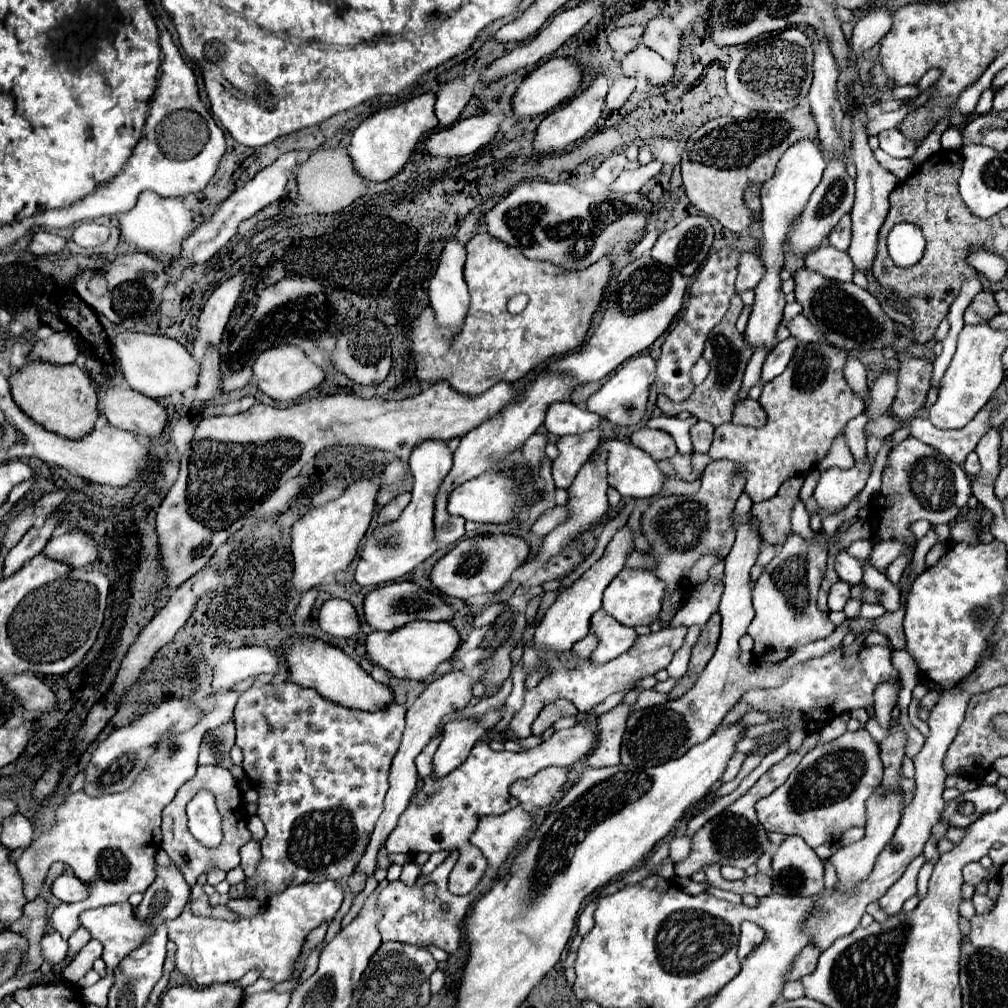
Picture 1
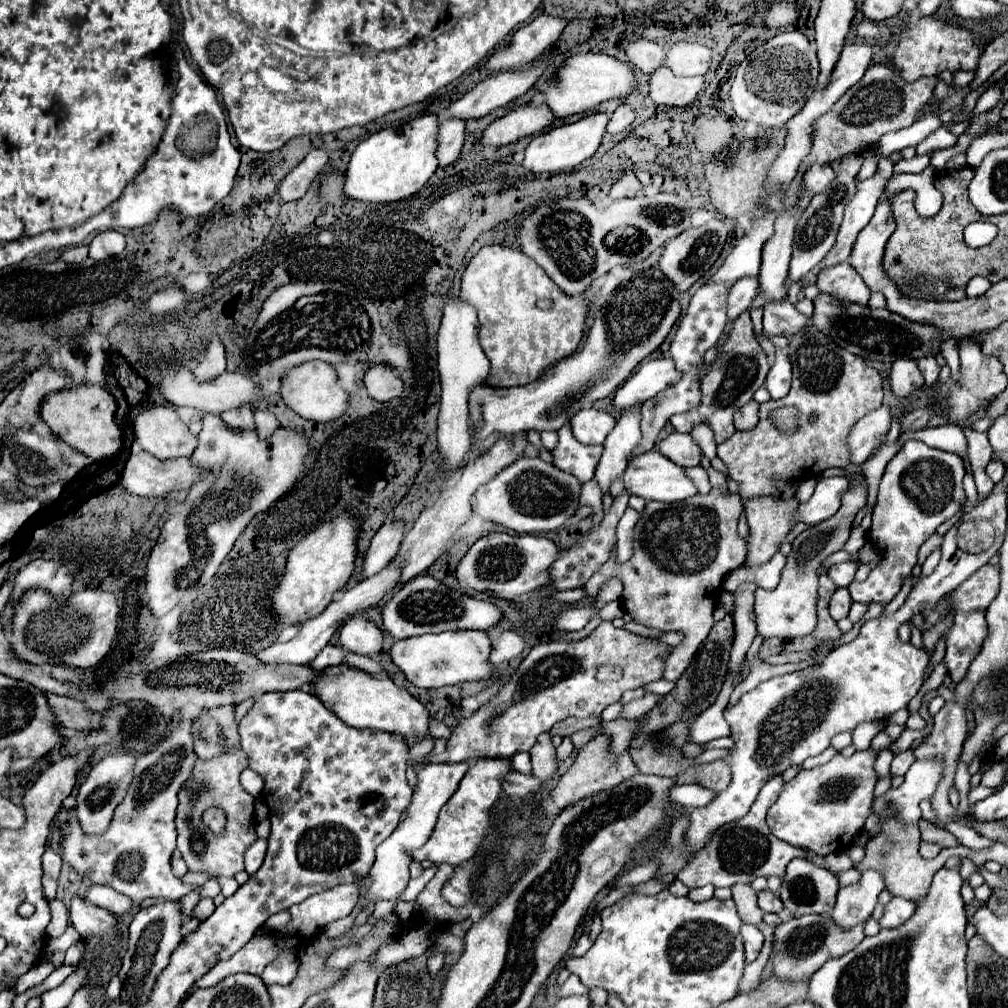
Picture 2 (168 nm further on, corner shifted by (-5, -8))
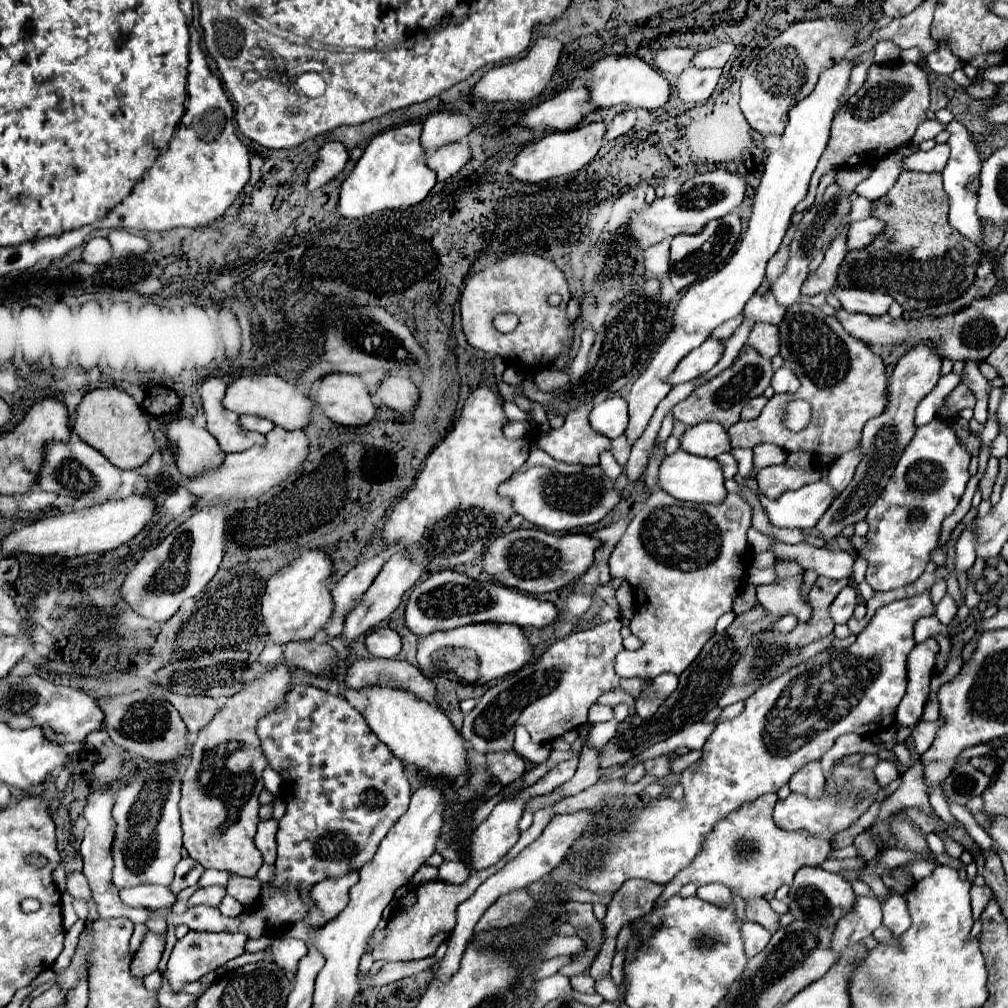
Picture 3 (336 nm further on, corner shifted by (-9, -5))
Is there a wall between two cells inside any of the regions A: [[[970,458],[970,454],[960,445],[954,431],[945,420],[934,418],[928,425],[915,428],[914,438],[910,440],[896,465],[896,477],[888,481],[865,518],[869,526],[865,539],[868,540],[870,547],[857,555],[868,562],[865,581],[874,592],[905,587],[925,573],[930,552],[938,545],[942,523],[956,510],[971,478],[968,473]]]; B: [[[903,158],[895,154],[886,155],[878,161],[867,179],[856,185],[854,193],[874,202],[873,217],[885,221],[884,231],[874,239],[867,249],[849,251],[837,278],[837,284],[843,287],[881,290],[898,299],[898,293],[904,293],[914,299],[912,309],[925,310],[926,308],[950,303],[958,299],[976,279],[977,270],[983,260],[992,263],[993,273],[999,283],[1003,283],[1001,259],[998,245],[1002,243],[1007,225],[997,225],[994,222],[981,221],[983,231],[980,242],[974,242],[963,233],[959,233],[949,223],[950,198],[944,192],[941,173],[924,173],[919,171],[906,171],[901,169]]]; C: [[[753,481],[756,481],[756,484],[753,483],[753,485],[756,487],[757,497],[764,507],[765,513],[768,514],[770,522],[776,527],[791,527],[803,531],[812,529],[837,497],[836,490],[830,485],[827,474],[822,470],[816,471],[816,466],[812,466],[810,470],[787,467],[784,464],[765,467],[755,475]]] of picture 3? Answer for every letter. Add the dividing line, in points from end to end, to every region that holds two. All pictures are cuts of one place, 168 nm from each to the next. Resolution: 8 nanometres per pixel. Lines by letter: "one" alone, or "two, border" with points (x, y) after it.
A: one
B: two, border (903, 170), (887, 191), (873, 201)
C: two, border (822, 472), (818, 480), (793, 490), (786, 490), (776, 498), (771, 499), (757, 494)

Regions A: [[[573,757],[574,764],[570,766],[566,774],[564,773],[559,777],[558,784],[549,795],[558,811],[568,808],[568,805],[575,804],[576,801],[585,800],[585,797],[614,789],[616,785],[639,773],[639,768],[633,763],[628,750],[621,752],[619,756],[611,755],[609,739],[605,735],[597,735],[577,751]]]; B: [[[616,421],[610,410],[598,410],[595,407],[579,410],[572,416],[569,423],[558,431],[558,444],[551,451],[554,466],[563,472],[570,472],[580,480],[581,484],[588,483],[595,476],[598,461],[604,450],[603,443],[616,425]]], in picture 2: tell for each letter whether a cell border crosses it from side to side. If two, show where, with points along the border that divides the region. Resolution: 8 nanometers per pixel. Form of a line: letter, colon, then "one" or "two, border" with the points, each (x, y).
A: one
B: two, border (569, 422), (572, 434), (580, 442), (602, 445)

